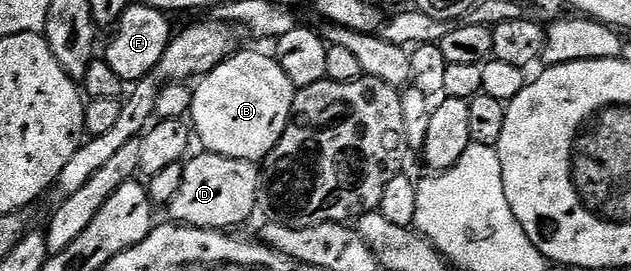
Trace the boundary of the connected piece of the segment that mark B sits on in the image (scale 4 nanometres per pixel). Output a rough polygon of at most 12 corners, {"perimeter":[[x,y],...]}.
{"perimeter":[[235,52],[193,86],[205,152],[260,163],[296,90],[266,53]]}

